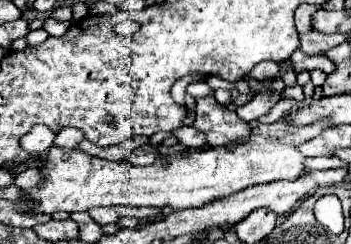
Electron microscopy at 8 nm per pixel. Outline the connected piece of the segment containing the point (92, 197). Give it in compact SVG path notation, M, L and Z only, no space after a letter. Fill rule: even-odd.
M284 121L272 123L272 125L256 125L248 137L248 143L236 143L230 149L190 149L186 157L166 157L160 155L156 163L148 167L138 167L132 163L116 163L100 157L90 157L78 149L62 149L52 145L44 167L40 167L40 175L44 181L32 189L22 189L20 201L32 201L34 207L30 213L54 213L54 211L88 211L92 207L110 207L110 205L152 205L152 207L172 207L172 209L188 209L188 207L202 207L214 199L228 197L240 189L246 189L250 185L258 183L270 183L278 179L296 179L302 175L304 169L304 157L298 151L298 145L310 141L312 137L320 135L326 127L332 127L328 121L318 121L314 125L296 127L288 125Z

